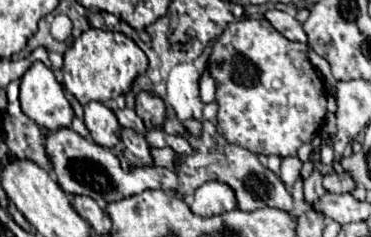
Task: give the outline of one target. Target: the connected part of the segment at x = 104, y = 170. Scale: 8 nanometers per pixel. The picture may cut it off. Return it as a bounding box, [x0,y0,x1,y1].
[45,127,179,203]

